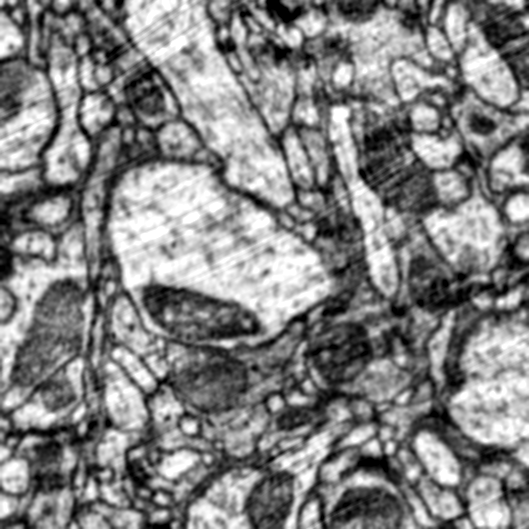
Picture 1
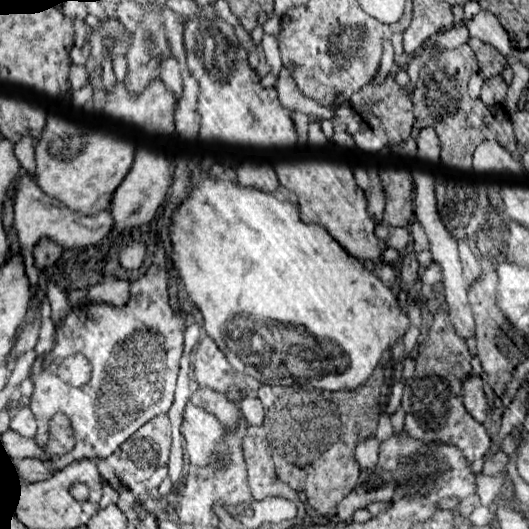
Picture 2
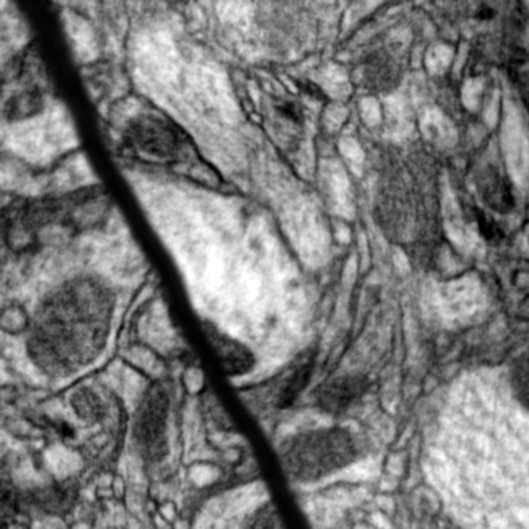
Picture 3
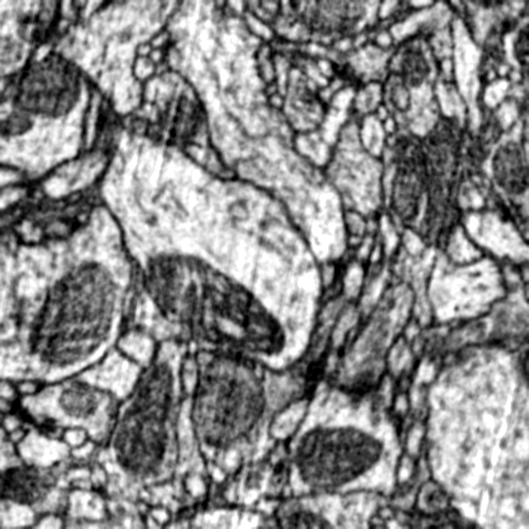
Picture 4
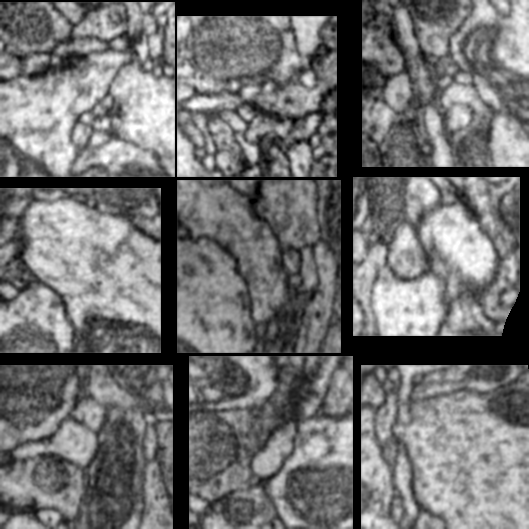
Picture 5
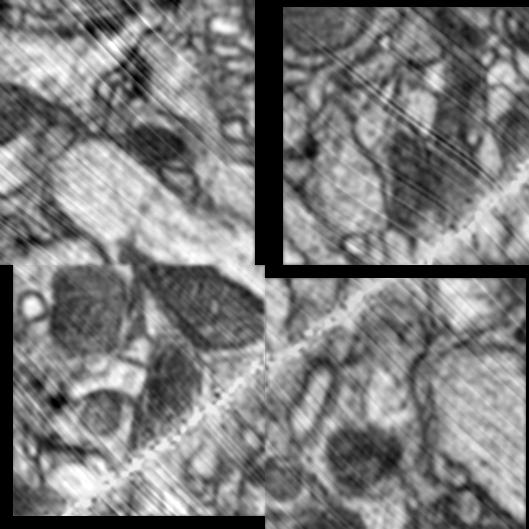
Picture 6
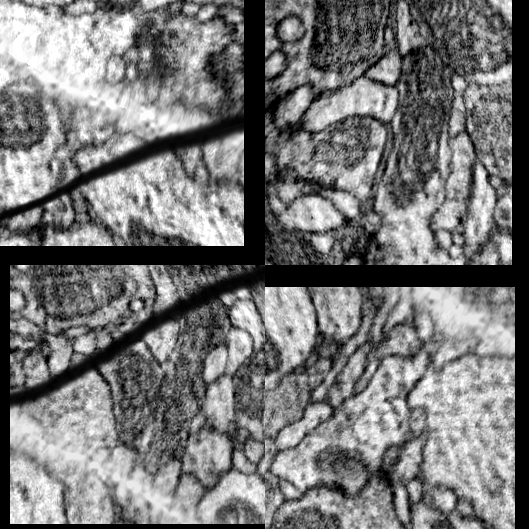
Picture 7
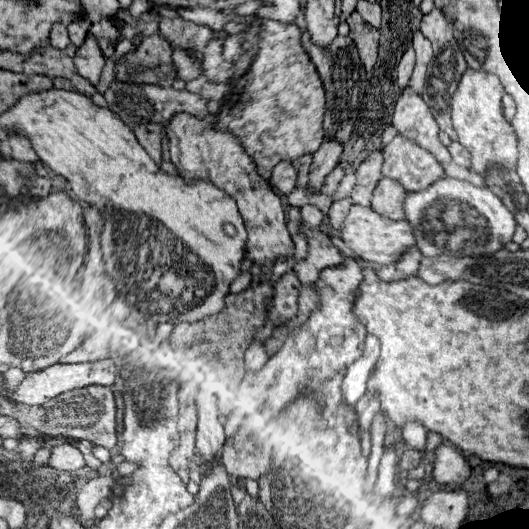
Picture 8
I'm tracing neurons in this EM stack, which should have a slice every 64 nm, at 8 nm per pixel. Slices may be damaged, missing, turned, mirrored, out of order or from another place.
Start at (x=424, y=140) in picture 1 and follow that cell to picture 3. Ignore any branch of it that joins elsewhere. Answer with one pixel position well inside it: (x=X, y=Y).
(x=466, y=236)

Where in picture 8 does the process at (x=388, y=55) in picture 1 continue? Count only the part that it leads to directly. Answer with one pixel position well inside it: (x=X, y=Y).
(x=368, y=40)

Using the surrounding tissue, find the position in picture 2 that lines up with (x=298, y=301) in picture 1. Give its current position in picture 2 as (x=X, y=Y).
(x=386, y=342)

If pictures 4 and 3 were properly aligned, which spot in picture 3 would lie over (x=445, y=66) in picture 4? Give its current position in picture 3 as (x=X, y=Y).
(x=417, y=73)

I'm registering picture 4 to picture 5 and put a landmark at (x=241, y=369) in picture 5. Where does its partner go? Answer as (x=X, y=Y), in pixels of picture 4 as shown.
(x=272, y=320)

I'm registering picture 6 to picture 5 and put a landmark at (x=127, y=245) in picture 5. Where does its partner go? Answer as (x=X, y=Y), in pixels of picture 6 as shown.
(x=156, y=194)

